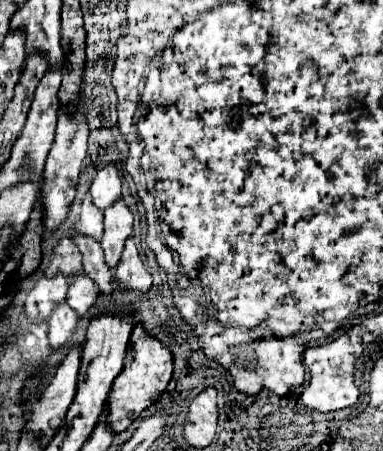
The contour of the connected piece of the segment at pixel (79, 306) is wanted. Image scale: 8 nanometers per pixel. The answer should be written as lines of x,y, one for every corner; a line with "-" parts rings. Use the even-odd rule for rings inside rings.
78,272
74,276
68,276
68,298
66,302
70,308
78,312
78,316
84,316
88,308
96,302
98,286
90,280
86,272

